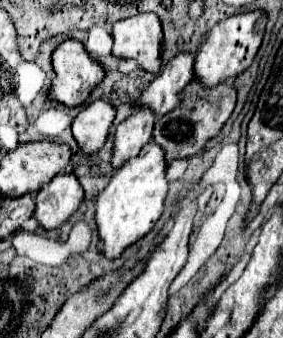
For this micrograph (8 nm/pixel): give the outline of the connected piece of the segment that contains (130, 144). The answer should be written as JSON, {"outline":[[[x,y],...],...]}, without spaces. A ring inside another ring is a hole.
{"outline":[[[142,107],[138,113],[132,113],[128,119],[124,119],[114,135],[114,155],[112,155],[112,165],[120,167],[126,159],[136,157],[140,149],[152,139],[156,123],[156,113],[152,109]]]}

